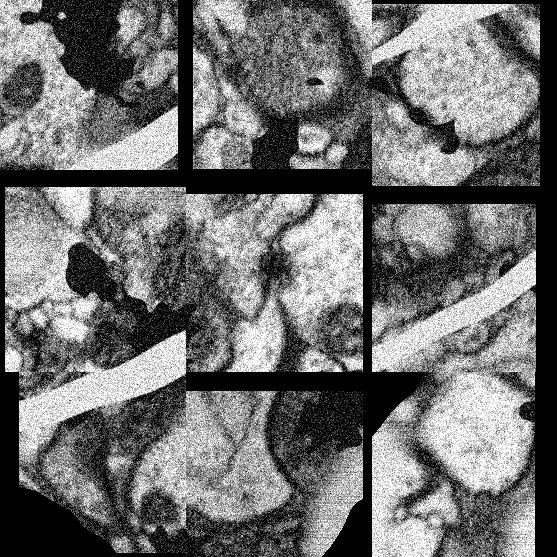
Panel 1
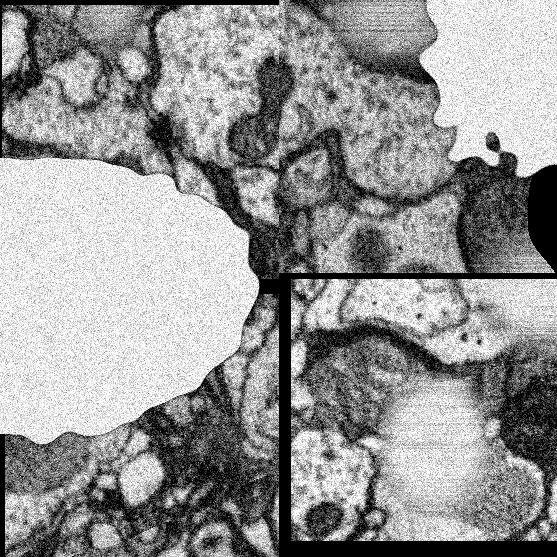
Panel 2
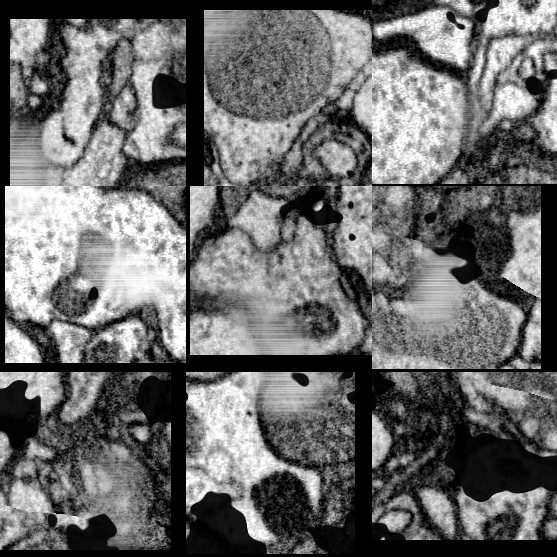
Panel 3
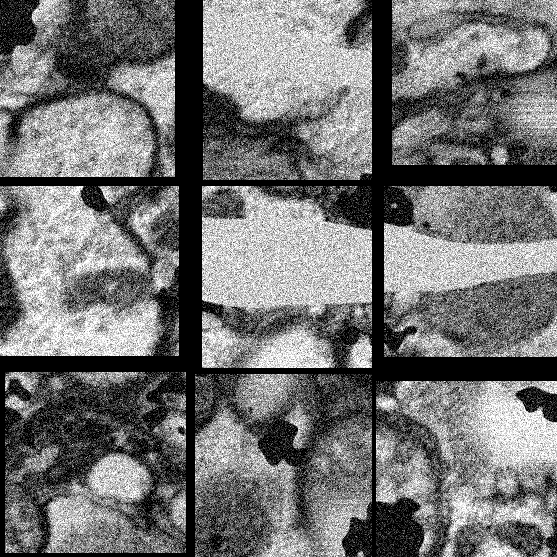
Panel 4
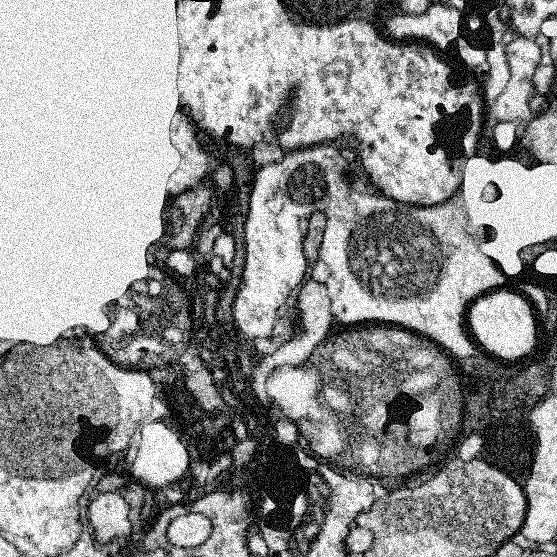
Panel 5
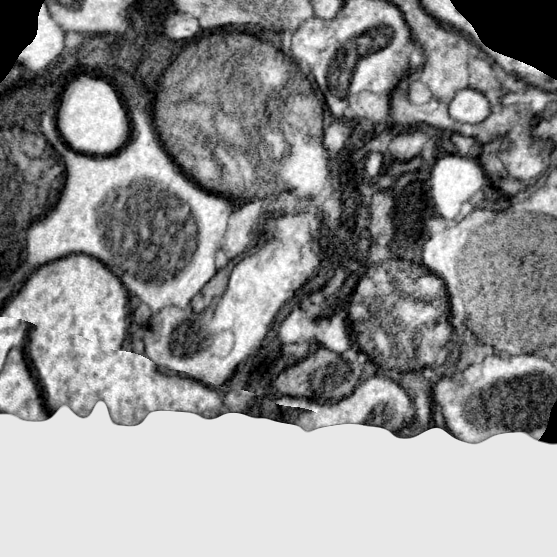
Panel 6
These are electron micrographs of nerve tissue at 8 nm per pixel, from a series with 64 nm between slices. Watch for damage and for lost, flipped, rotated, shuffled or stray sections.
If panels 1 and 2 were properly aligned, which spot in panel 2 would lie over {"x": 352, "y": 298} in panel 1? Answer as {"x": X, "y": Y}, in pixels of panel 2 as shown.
{"x": 237, "y": 108}

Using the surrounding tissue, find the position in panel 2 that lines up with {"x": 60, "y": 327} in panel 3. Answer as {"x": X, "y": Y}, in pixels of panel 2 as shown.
{"x": 243, "y": 167}

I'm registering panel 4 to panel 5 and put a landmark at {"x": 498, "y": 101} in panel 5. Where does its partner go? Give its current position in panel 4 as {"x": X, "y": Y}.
{"x": 30, "y": 92}

